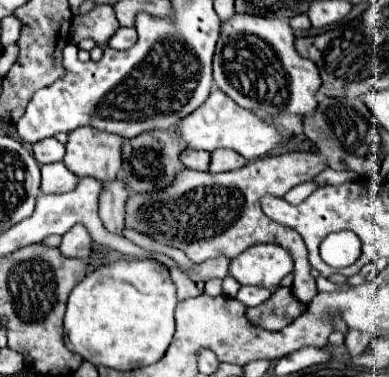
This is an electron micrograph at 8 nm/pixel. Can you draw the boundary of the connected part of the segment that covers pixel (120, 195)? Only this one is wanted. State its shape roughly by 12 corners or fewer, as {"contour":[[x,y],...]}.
{"contour":[[121,179],[103,183],[99,217],[123,235],[129,191]]}

